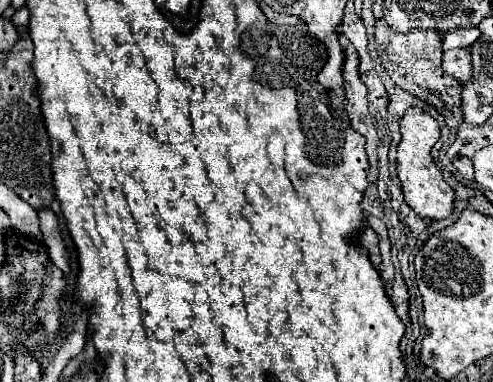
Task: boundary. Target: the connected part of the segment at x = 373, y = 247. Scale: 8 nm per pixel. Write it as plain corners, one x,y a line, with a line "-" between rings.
367,228
367,230
363,232
363,236
361,236
361,244
369,250
371,264
373,264
375,268
379,268
379,266
381,266
381,254
379,254
379,238
377,238
377,232
371,230
371,228

